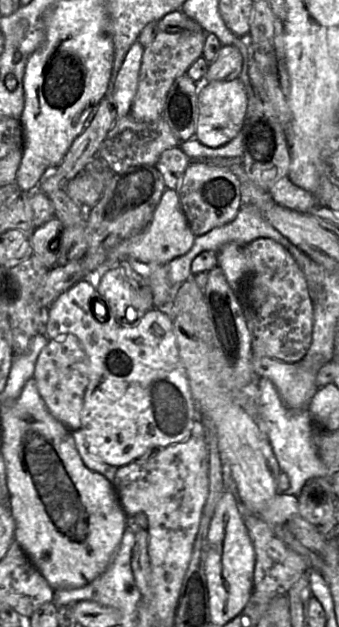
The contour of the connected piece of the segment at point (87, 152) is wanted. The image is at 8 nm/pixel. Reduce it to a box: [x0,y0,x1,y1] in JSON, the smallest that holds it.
[37,97,116,194]

